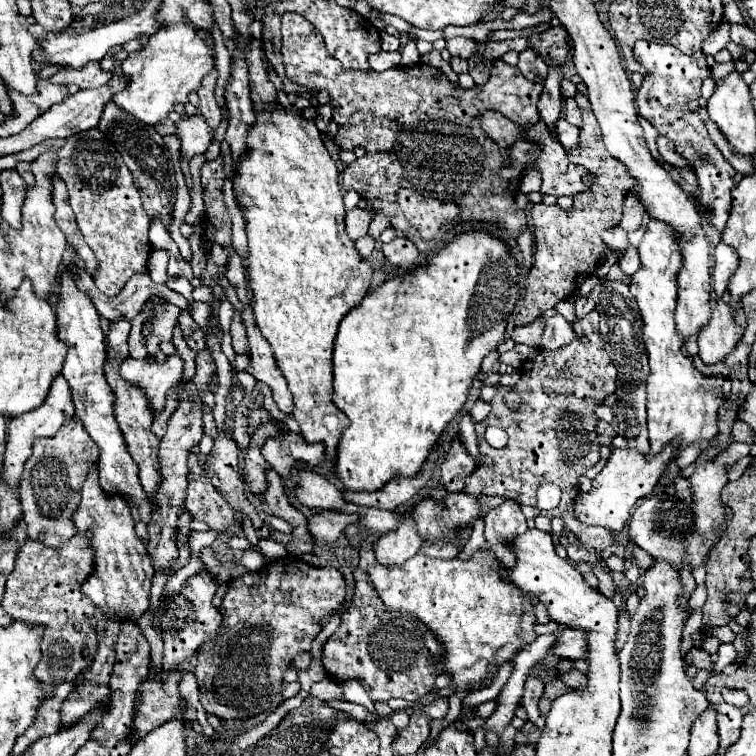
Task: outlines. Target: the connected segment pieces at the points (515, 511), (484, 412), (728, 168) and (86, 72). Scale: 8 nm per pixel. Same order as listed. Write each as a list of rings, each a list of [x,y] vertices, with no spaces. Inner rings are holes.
[[[508,499],[500,507],[492,509],[488,515],[484,515],[484,521],[486,521],[484,535],[486,535],[490,549],[496,553],[496,557],[504,565],[514,565],[514,553],[510,553],[510,549],[506,549],[506,545],[502,545],[502,541],[510,541],[510,537],[516,537],[528,529],[526,517],[522,515],[520,505],[512,499]]]
[[[476,401],[476,403],[474,403],[474,407],[472,407],[472,411],[470,411],[472,421],[474,421],[474,423],[482,423],[482,421],[488,417],[488,411],[490,411],[490,409],[492,409],[492,405],[490,405],[490,403]]]
[[[636,41],[634,43],[634,59],[642,63],[648,69],[648,75],[644,77],[642,87],[638,89],[638,113],[650,121],[660,135],[666,135],[672,139],[676,153],[680,153],[692,171],[698,177],[698,203],[708,213],[710,225],[722,233],[726,227],[732,197],[730,191],[734,187],[734,167],[722,157],[718,147],[708,135],[708,129],[704,121],[698,115],[698,99],[700,99],[700,87],[702,81],[710,75],[710,69],[706,65],[706,57],[702,51],[686,55],[680,49],[672,45],[660,45],[660,43],[648,43],[648,41]]]
[[[90,61],[82,69],[62,69],[56,75],[50,77],[52,83],[62,83],[62,85],[78,85],[80,89],[88,87],[102,87],[110,81],[110,73],[100,67],[98,61]]]

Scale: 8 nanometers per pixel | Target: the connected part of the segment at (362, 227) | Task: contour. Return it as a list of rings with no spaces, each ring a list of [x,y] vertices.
[[[354,207],[346,213],[346,233],[350,239],[360,239],[362,235],[368,233],[368,225],[370,225],[370,215],[368,211]]]

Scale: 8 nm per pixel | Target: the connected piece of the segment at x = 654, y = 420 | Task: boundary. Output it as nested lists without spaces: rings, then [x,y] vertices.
[[[648,221],[648,231],[640,245],[640,269],[634,273],[630,293],[634,295],[642,315],[642,339],[648,353],[650,375],[646,383],[648,393],[648,439],[650,457],[660,453],[666,443],[674,437],[682,437],[680,451],[690,441],[704,441],[718,435],[718,409],[724,403],[722,377],[702,375],[694,365],[692,357],[684,355],[682,347],[686,341],[678,337],[674,309],[678,299],[676,273],[682,263],[678,235],[662,221]]]

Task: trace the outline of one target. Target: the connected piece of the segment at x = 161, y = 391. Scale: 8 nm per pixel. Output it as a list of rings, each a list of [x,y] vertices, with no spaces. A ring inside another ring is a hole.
[[[178,353],[168,355],[162,363],[154,359],[132,359],[128,357],[122,361],[120,375],[132,383],[138,383],[140,387],[146,389],[148,399],[152,401],[154,413],[160,413],[164,409],[166,393],[168,389],[182,377],[184,371],[184,361],[180,359]]]

